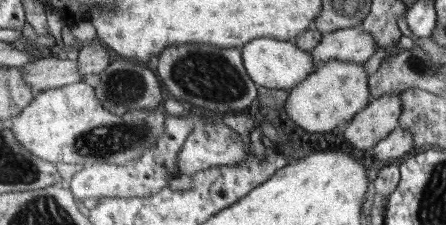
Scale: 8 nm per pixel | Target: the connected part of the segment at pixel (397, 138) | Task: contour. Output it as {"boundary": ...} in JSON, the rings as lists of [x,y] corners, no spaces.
{"boundary":[[[398,126],[373,147],[372,155],[378,161],[399,162],[413,152],[413,146],[412,133]]]}

